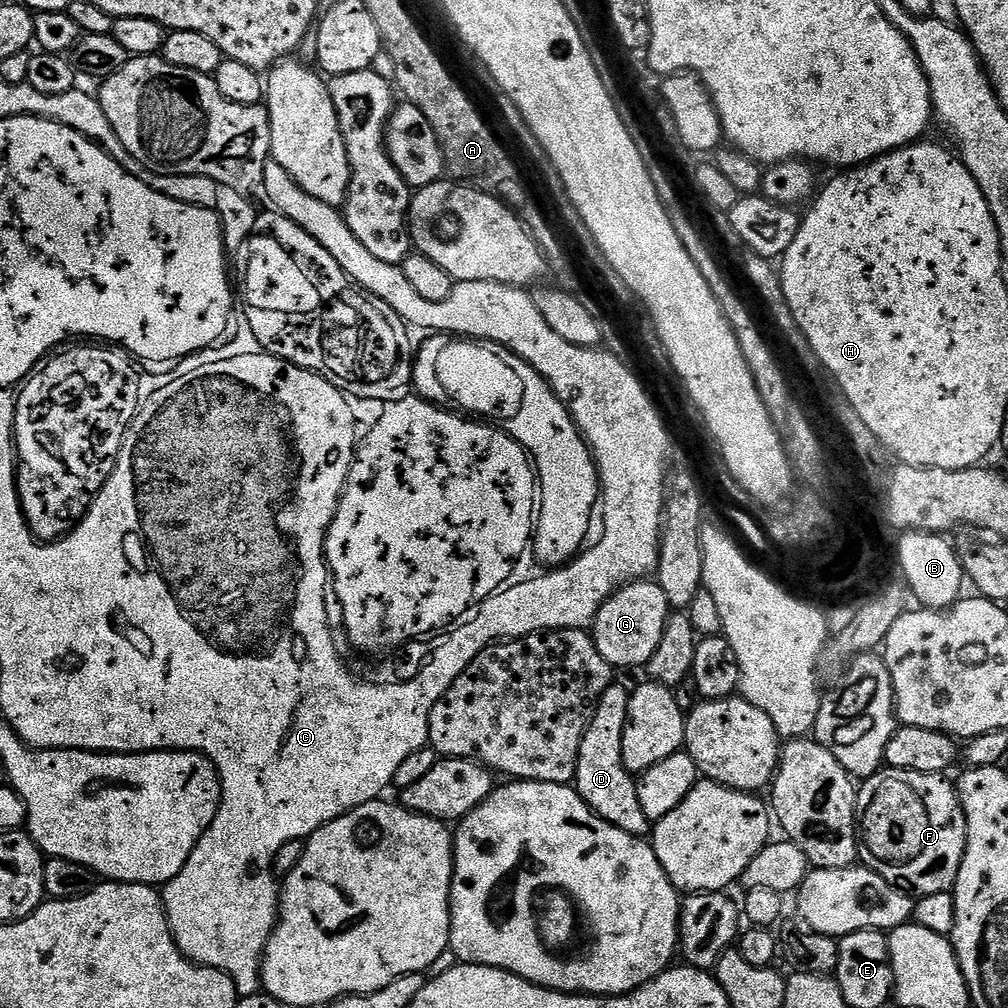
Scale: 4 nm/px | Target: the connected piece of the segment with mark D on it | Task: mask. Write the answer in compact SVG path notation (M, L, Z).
M614 682L604 692L600 707L589 722L580 747L574 787L576 793L588 803L589 808L603 820L610 822L610 826L618 826L618 830L626 830L626 834L644 838L651 833L654 824L642 811L642 802L638 802L636 780L633 773L628 772L622 760L629 695L629 689L624 689L620 682Z

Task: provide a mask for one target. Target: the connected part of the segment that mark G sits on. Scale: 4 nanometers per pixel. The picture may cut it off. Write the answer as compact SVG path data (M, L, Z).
M648 578L637 580L617 589L602 605L590 625L590 635L602 658L606 658L606 662L612 665L613 669L643 669L650 662L650 658L654 658L658 642L662 642L669 615L670 607L662 586Z

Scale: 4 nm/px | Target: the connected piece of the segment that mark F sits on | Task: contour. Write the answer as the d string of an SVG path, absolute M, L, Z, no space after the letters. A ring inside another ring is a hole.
M883 767L859 785L856 794L858 856L863 867L873 868L899 892L913 897L952 892L968 841L968 827L960 805L960 793L943 775Z

